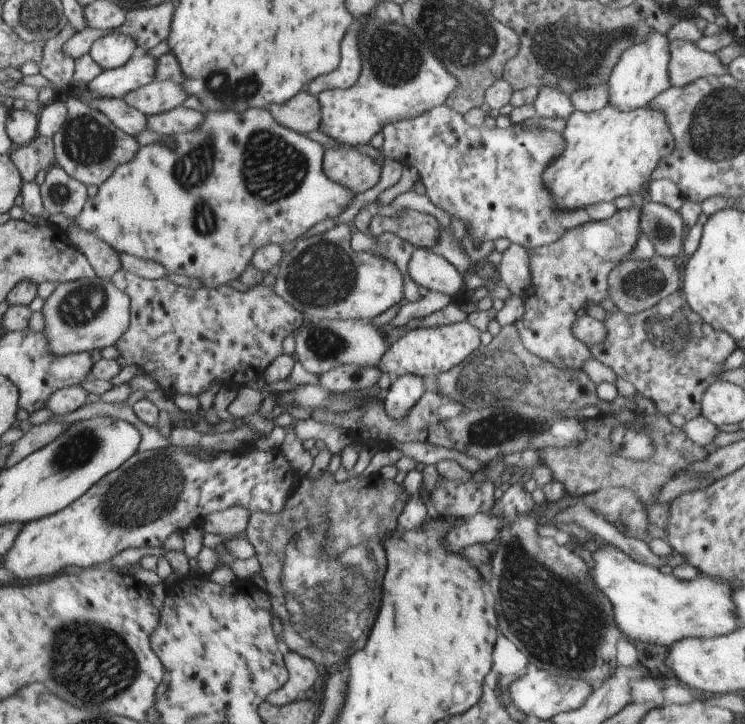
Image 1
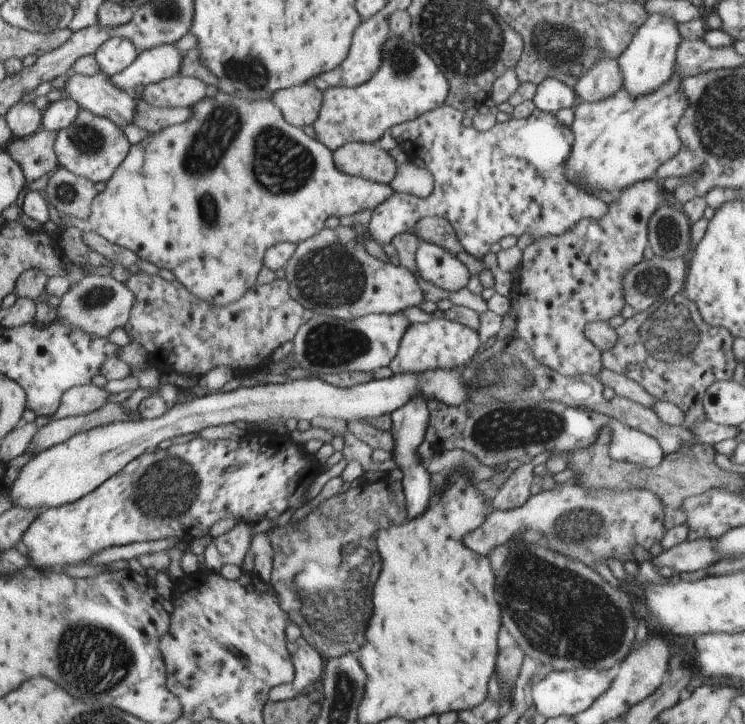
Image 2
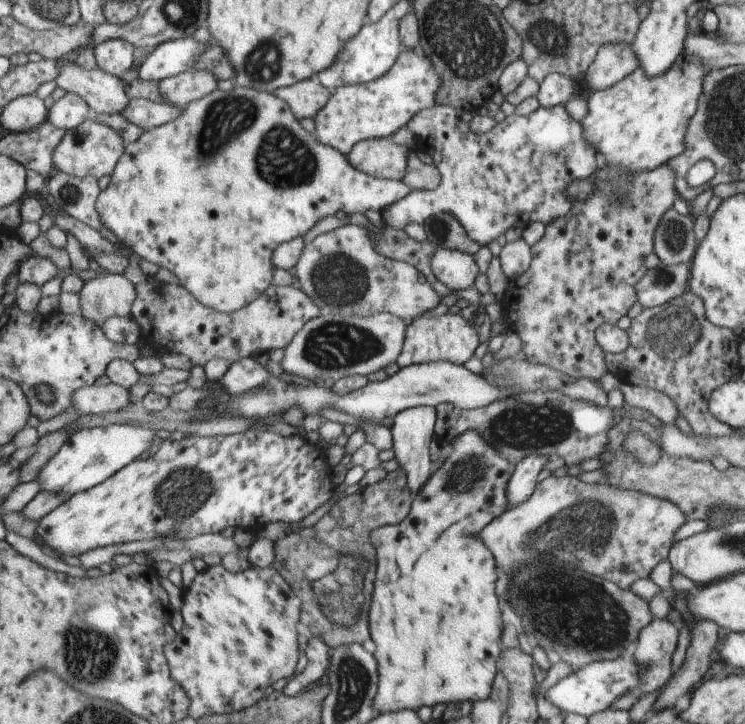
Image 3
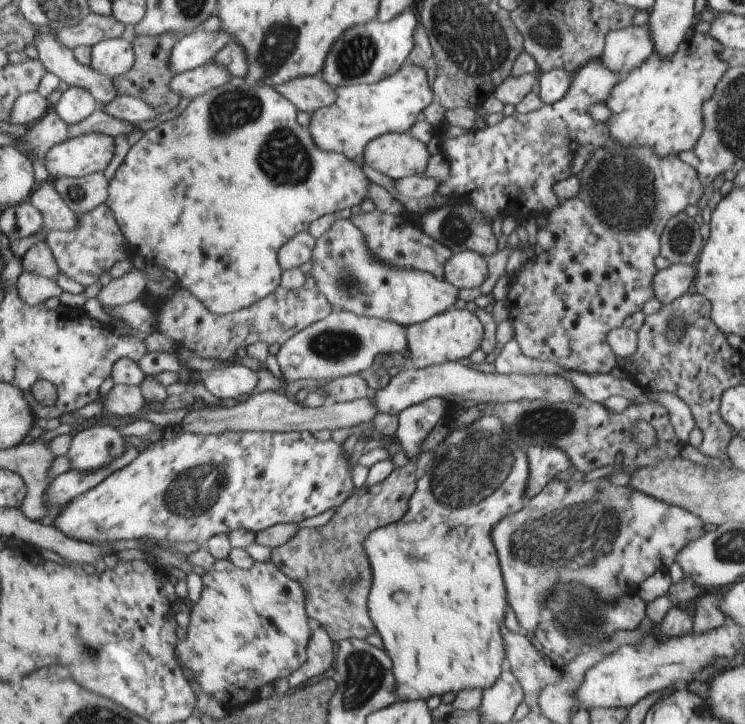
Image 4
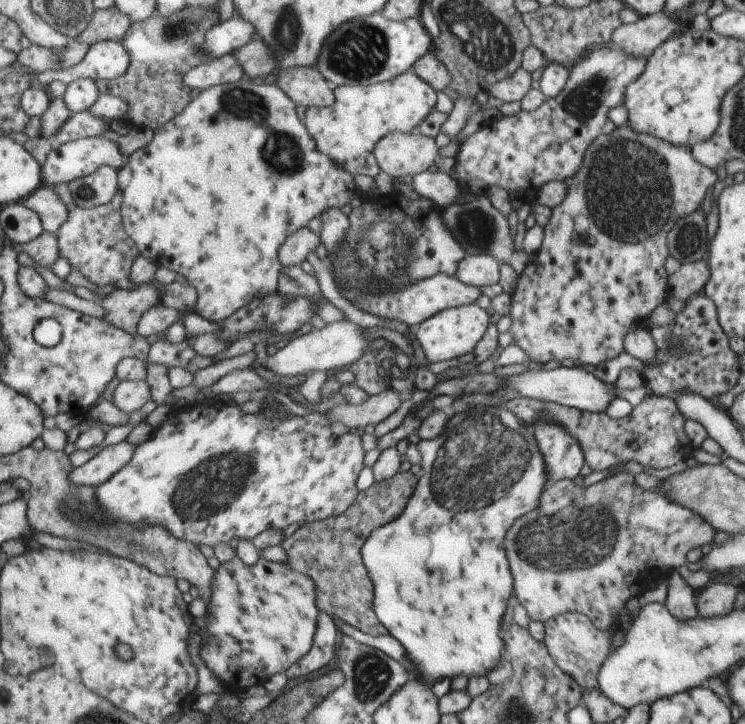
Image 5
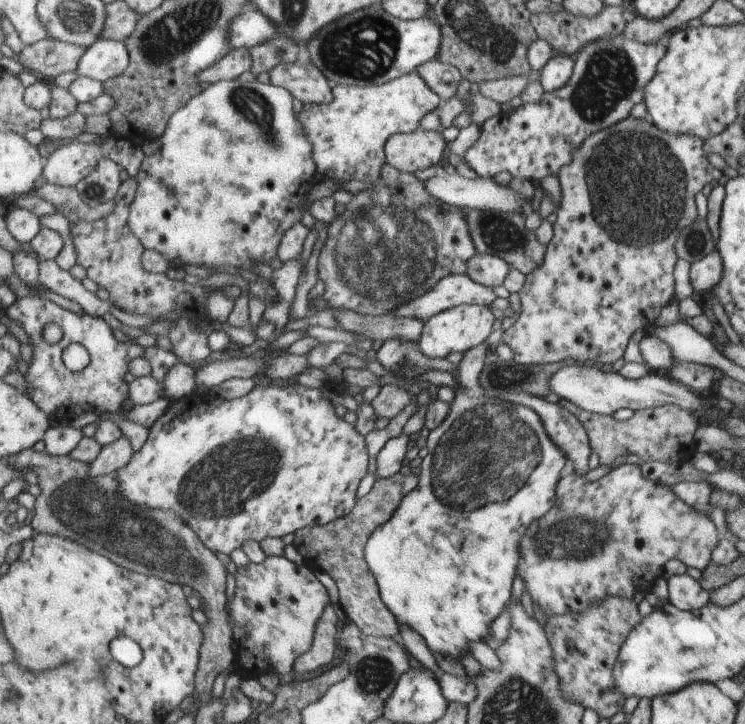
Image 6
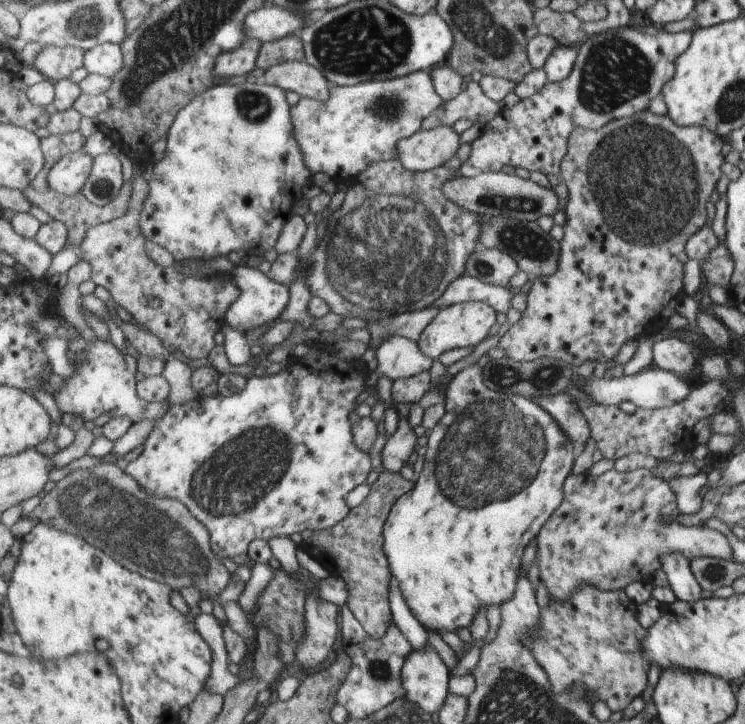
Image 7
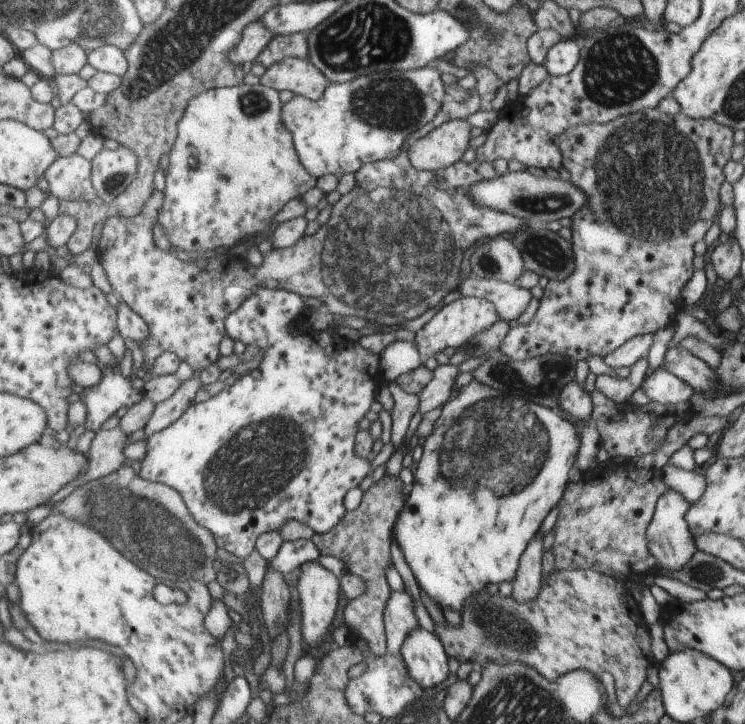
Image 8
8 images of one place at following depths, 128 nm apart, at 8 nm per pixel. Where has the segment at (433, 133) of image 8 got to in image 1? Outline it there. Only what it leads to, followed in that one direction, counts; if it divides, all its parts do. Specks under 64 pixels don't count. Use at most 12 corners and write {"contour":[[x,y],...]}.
{"contour":[[357,147],[325,150],[323,173],[353,194],[379,182],[381,165]]}

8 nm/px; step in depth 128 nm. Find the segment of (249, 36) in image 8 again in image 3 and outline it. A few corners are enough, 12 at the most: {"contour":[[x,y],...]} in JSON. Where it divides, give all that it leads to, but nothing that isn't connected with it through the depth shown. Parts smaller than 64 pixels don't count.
{"contour":[[194,66],[162,79],[167,103],[185,109],[213,92],[218,78]]}

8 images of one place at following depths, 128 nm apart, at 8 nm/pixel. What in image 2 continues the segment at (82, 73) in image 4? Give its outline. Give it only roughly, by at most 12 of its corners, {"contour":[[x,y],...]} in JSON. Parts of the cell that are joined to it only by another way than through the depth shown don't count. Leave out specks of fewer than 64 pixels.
{"contour":[[72,72],[65,90],[85,110],[122,129],[138,101],[105,72]]}

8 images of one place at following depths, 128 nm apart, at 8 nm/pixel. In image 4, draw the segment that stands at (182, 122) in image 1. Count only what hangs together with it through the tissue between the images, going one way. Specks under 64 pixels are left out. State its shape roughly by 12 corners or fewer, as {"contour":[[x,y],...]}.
{"contour":[[119,95],[101,106],[118,120],[133,125],[160,116],[152,105],[133,96]]}

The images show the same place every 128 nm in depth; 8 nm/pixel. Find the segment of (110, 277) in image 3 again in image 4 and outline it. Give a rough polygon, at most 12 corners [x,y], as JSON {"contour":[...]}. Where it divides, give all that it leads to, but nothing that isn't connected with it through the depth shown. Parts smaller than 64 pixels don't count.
{"contour":[[148,274],[111,279],[96,299],[116,308],[144,297]]}

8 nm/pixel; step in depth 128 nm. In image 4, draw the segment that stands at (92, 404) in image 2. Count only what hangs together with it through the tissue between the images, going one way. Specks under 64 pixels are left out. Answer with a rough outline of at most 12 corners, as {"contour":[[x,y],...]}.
{"contour":[[115,385],[104,413],[129,416],[143,409],[141,386]]}

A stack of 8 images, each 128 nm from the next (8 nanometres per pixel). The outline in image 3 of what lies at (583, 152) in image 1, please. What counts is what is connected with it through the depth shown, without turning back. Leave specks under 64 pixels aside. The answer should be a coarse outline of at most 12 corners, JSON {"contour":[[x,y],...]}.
{"contour":[[681,52],[587,98],[583,140],[627,174],[681,155],[707,70]]}

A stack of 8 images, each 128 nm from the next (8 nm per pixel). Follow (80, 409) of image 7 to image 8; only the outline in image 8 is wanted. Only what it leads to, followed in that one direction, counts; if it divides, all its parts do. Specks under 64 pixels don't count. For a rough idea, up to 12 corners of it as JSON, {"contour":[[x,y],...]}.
{"contour":[[99,366],[102,379],[85,388],[86,429],[145,399],[131,377]]}

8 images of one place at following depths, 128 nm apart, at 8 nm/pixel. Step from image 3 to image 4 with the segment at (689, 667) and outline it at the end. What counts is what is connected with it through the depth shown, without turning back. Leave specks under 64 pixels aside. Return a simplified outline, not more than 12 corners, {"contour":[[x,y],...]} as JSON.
{"contour":[[720,590],[696,601],[692,634],[720,628]]}

